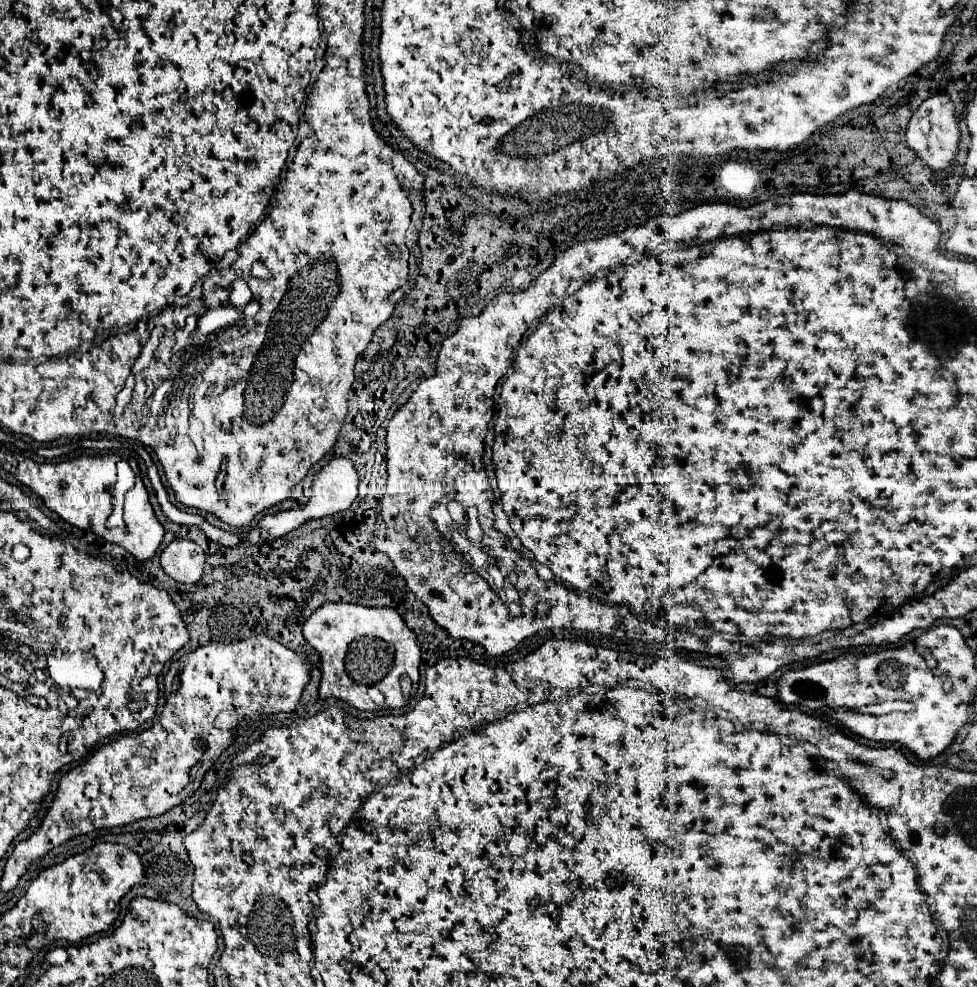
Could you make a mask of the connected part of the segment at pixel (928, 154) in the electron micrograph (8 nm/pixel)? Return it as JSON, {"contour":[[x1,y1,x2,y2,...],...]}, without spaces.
{"contour":[[931,95,927,97,913,113,907,131,905,131,907,147,933,171,943,171,957,155,959,147,959,127,955,119,955,105,947,95]]}

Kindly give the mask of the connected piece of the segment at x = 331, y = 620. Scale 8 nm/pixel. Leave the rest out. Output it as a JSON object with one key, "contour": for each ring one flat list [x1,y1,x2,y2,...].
{"contour":[[325,603,321,605,303,625,303,635,311,647,315,647,321,655,321,685,319,685,319,697,321,699,341,699,349,703,351,707,359,711,373,711,377,709,375,701,369,697,369,689,377,687,385,701,385,709,395,709,405,705,407,701,401,695,399,677,409,675,413,683,419,681,419,665,421,665,421,649,417,645,415,633,405,625,403,617,389,607,363,607,353,603]]}

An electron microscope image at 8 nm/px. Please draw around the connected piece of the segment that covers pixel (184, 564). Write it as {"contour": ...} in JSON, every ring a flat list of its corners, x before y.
{"contour":[[187,539,171,543,171,577,179,583,197,583,203,577,203,549]]}

